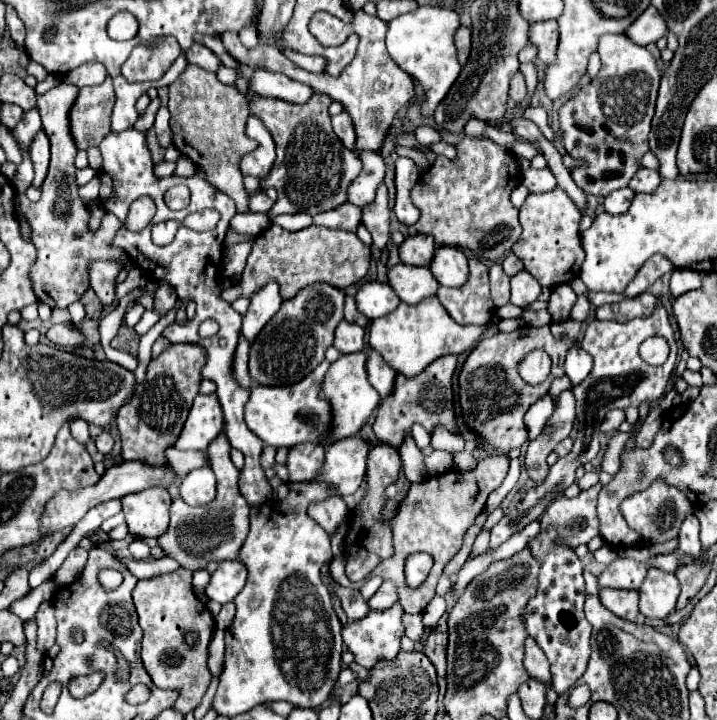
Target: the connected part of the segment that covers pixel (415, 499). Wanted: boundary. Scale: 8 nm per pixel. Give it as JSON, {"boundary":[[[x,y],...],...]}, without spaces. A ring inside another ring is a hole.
{"boundary":[[[488,457],[484,461],[478,461],[478,467],[470,473],[458,473],[456,481],[454,481],[454,471],[446,471],[442,475],[436,475],[436,477],[430,477],[426,479],[424,483],[414,483],[406,495],[406,499],[402,501],[396,517],[390,521],[392,525],[392,533],[394,533],[394,557],[390,559],[384,559],[372,573],[372,575],[380,575],[382,579],[392,579],[398,583],[398,595],[400,595],[400,603],[404,607],[406,613],[422,613],[424,607],[430,603],[430,599],[436,595],[436,585],[438,585],[438,579],[442,575],[442,569],[446,567],[446,563],[460,551],[462,547],[462,539],[464,539],[464,533],[468,531],[468,527],[474,523],[476,515],[484,509],[486,505],[486,497],[504,481],[508,473],[508,459],[506,457]],[[416,551],[426,551],[434,557],[434,567],[426,579],[426,583],[418,589],[408,589],[406,583],[404,583],[404,559]]]}

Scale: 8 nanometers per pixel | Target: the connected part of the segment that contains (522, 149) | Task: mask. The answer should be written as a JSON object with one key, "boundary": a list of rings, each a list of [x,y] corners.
{"boundary":[[[516,141],[514,143],[514,155],[518,155],[518,157],[524,157],[524,159],[534,159],[536,155],[540,153],[540,149],[536,149],[532,143],[528,143],[528,141]]]}

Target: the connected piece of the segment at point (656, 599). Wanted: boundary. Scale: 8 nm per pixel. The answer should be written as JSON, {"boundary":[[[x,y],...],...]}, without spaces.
{"boundary":[[[648,571],[640,587],[640,611],[648,619],[666,619],[676,609],[680,583],[676,575]]]}

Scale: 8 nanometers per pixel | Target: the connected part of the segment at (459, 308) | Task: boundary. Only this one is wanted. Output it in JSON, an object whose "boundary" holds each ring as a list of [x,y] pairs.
{"boundary":[[[470,259],[470,279],[460,289],[440,287],[438,299],[454,321],[460,325],[484,325],[488,323],[496,309],[490,299],[488,287],[488,267],[476,259]]]}

